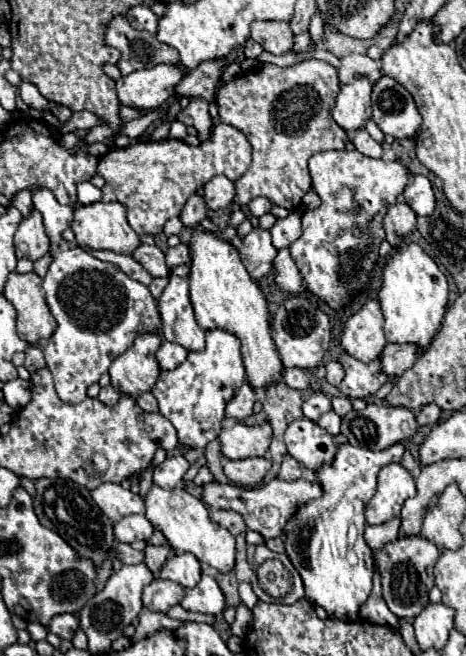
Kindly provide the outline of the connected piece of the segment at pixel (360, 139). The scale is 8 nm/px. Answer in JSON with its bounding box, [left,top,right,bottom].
[352,129,382,157]

